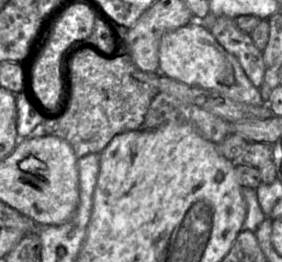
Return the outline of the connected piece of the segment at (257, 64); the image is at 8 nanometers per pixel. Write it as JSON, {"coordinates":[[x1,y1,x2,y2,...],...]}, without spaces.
{"coordinates":[[227,16,214,19,209,30,218,43,237,58,252,84,261,87,265,73,263,52,255,46,250,35,237,27,234,18]]}

